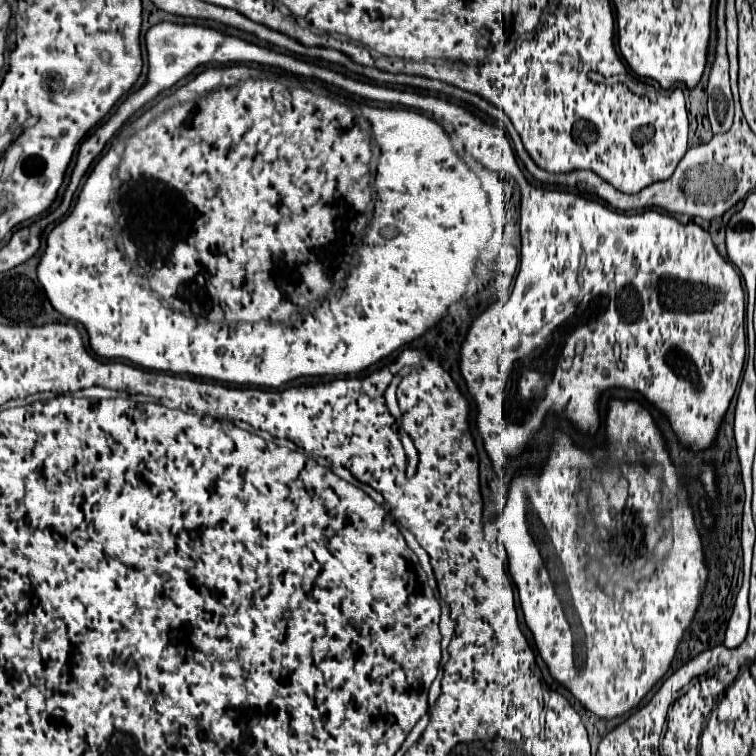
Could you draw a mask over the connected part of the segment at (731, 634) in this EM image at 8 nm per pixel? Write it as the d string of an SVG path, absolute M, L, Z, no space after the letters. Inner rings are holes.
M727 626L725 634L725 646L727 648L737 648L747 636L747 626Z

